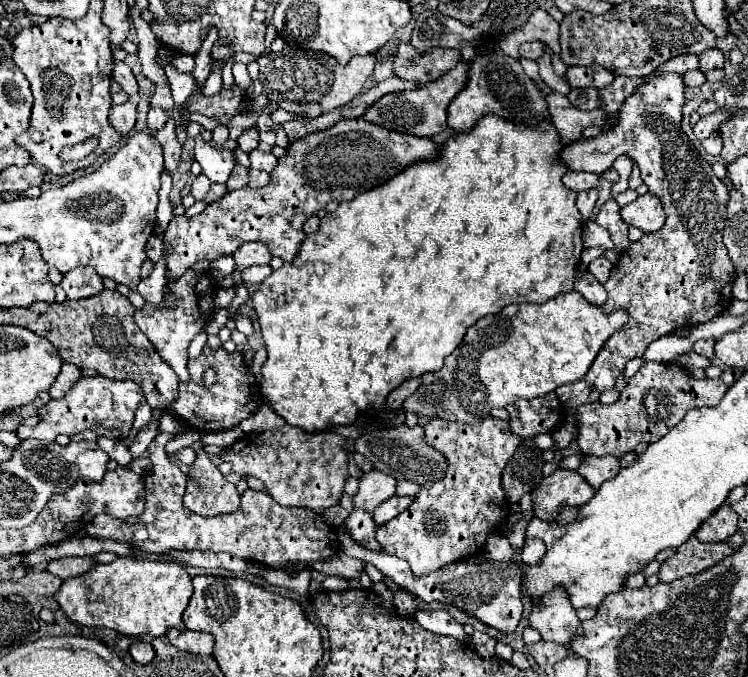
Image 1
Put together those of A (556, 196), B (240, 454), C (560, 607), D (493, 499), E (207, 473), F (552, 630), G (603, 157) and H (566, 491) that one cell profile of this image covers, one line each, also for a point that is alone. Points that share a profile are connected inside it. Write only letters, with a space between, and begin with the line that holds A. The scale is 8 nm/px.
A
B
C F
D
E
G
H

